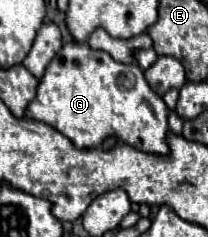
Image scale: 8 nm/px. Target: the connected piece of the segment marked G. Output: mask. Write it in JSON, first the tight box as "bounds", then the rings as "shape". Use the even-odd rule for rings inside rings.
{"bounds":[26,42,168,154],"shape":[[[68,42],[62,46],[62,50],[54,56],[54,60],[46,66],[46,72],[36,88],[36,98],[26,108],[26,118],[56,128],[60,134],[70,138],[76,148],[94,148],[100,146],[100,142],[106,136],[116,136],[126,144],[150,154],[168,154],[166,116],[168,106],[158,94],[152,92],[152,88],[144,78],[144,72],[136,64],[120,64],[112,60],[112,56],[106,54],[104,50],[94,50],[88,44],[80,42]]]}

